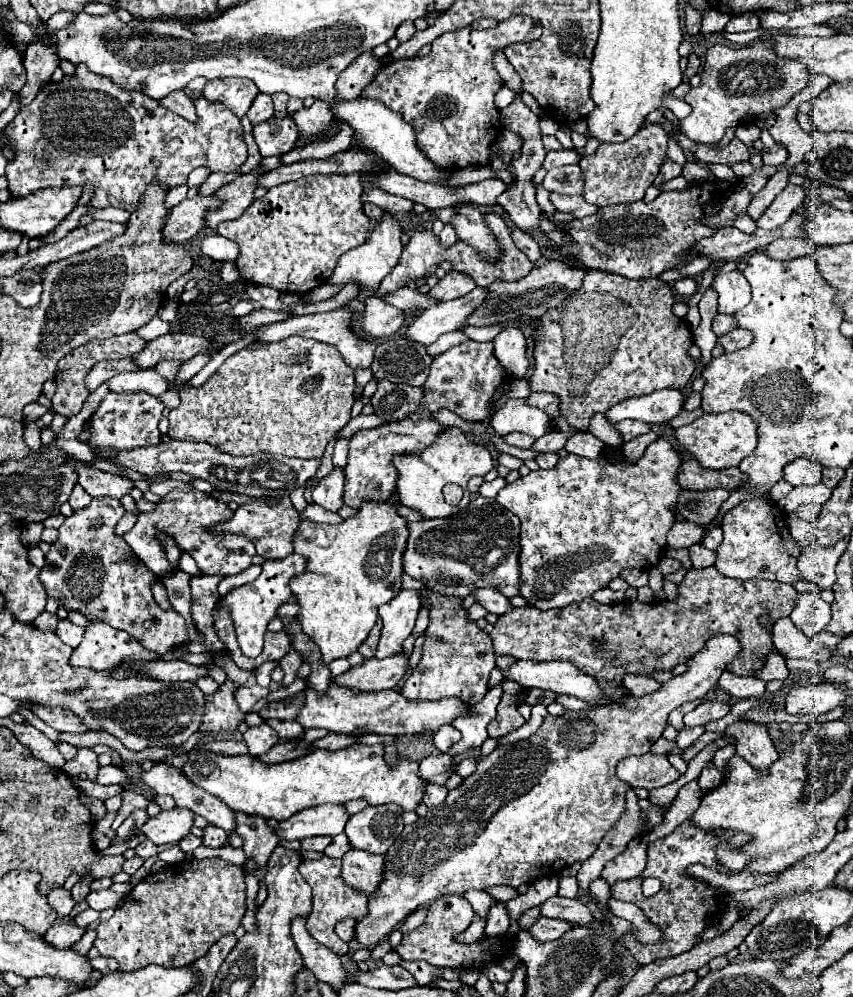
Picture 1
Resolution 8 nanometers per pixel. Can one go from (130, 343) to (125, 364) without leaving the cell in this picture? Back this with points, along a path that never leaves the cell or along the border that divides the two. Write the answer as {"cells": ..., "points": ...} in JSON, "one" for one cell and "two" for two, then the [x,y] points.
{"cells":"two","points":[[91,392],[86,387],[85,378],[87,372],[90,372],[94,365],[105,360],[132,358]]}

